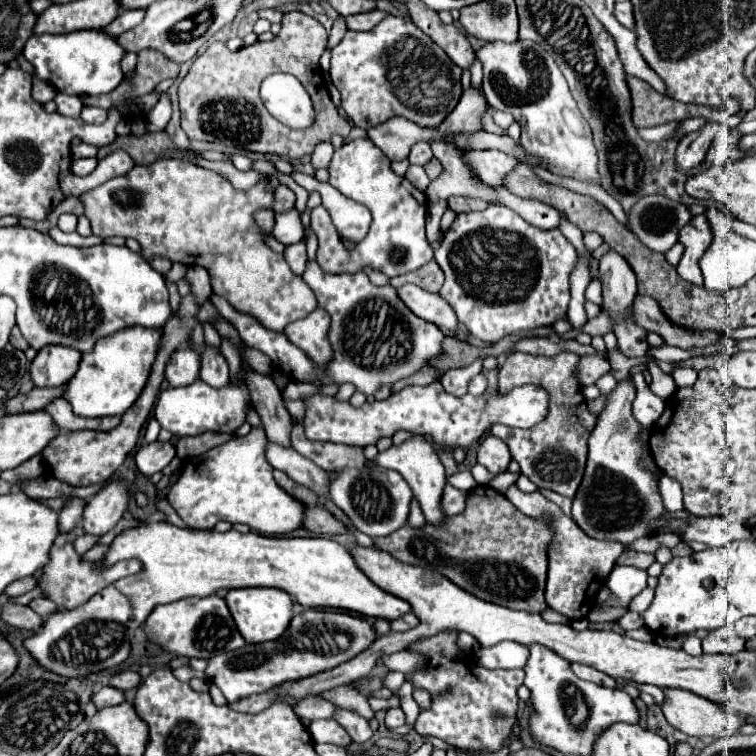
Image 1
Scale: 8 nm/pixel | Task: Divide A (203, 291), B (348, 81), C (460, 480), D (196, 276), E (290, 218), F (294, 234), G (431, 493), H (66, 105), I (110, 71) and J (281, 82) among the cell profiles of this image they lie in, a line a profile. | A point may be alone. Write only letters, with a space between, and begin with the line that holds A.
A D
B
C
E F
G
H
I
J

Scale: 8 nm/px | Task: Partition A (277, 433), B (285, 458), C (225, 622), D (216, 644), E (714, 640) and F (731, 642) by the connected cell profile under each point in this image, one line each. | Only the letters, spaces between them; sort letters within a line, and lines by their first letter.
A
B
C D
E F

